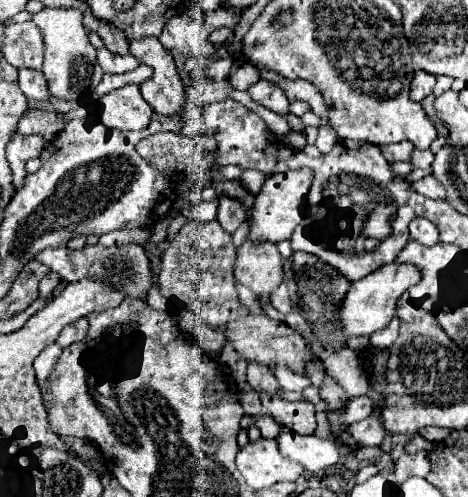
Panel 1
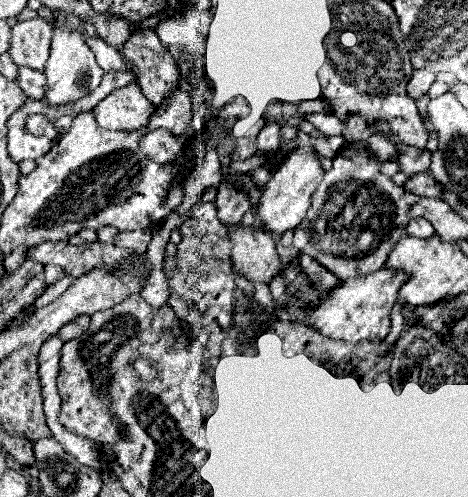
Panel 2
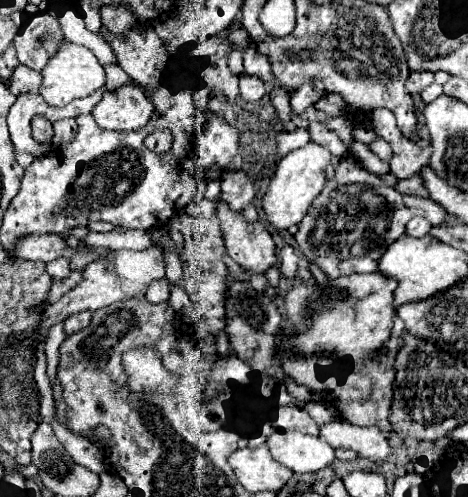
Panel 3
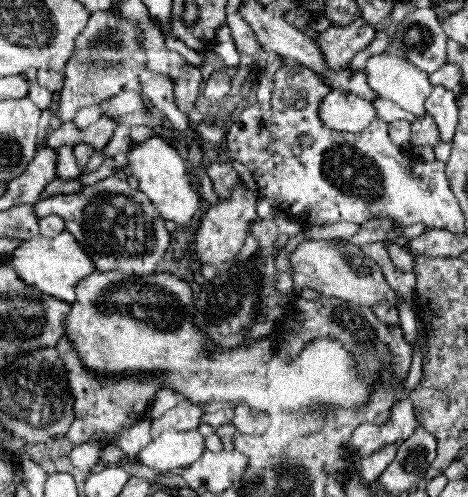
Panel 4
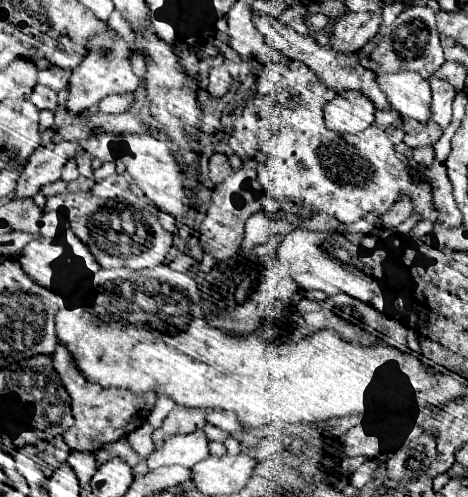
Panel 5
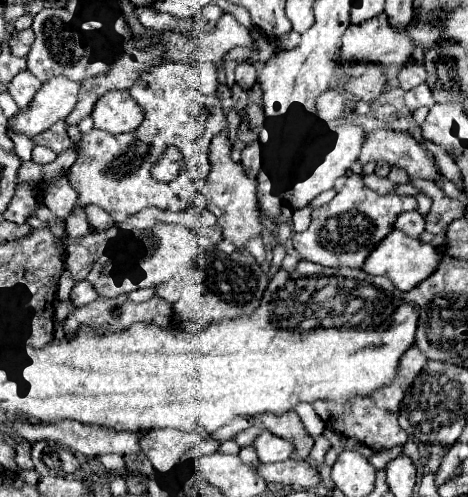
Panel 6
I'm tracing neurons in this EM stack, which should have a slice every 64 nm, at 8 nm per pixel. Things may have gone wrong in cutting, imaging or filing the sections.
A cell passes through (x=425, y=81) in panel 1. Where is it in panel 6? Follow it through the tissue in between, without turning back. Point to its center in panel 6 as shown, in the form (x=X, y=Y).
(x=411, y=76)

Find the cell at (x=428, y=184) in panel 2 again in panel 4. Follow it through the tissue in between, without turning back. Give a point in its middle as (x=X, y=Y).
(x=68, y=187)

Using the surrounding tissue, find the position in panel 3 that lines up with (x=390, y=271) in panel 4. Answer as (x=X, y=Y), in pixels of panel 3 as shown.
(x=77, y=271)

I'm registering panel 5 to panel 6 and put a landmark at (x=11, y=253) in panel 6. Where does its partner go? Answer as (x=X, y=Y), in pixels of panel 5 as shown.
(x=456, y=253)

